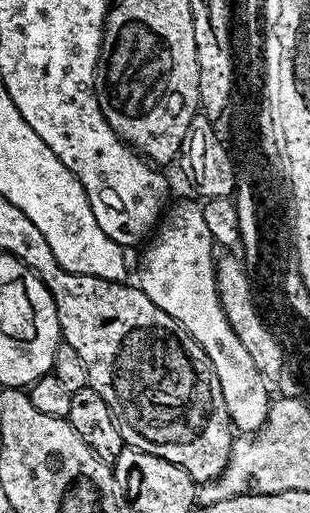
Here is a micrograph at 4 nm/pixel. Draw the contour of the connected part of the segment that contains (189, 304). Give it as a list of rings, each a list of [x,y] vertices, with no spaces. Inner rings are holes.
[[[194,200],[169,205],[168,215],[145,245],[146,253],[138,268],[136,284],[144,294],[148,294],[148,298],[152,298],[152,302],[156,302],[156,306],[160,306],[160,310],[164,310],[164,314],[173,318],[198,343],[200,350],[204,350],[220,382],[221,407],[226,407],[239,433],[253,434],[266,421],[272,394],[266,389],[267,377],[256,370],[256,362],[252,362],[248,350],[244,350],[244,342],[240,342],[236,330],[232,330],[224,314],[218,297],[216,243],[204,222],[203,205]]]

